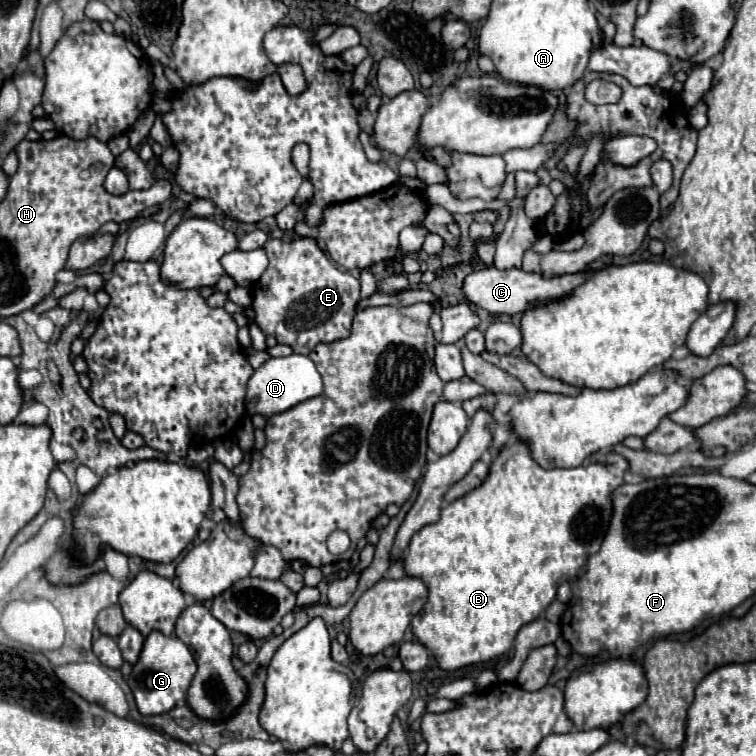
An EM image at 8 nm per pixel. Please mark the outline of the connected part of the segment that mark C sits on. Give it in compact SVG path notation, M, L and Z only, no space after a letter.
M484 267L480 271L472 271L470 275L466 275L460 289L462 289L462 295L466 297L468 303L472 303L472 305L476 305L480 309L486 309L488 313L514 315L514 313L522 313L524 309L528 309L532 305L532 301L538 301L538 299L546 299L546 301L562 299L572 289L576 289L580 283L584 283L584 279L588 279L588 277L590 275L576 273L576 275L562 275L562 277L544 279L542 275L526 273L522 269L500 271L496 267Z

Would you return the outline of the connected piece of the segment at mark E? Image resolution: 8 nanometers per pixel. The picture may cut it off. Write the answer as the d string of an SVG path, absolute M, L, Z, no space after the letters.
M268 239L264 251L270 261L268 269L250 287L256 325L302 355L308 355L318 343L346 339L360 301L360 281L340 271L314 239Z

